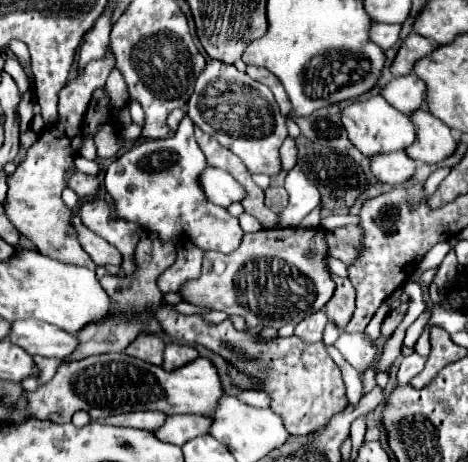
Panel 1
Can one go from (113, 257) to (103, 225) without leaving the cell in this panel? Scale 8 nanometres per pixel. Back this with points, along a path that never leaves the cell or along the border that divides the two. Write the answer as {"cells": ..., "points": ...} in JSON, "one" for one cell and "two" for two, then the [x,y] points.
{"cells":"two","points":[[77,212],[81,222],[89,230],[104,238],[121,252],[122,265],[120,266]]}

